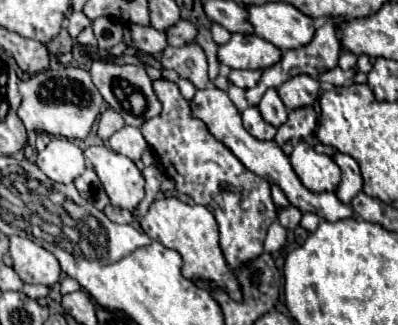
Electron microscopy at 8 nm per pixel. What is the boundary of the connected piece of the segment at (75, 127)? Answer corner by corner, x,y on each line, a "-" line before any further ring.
54,67
36,73
28,81
20,83
20,93
22,105
18,109
18,117
28,131
46,131
50,135
68,137
70,141
88,137
104,103
100,91
90,79
90,73
80,67

